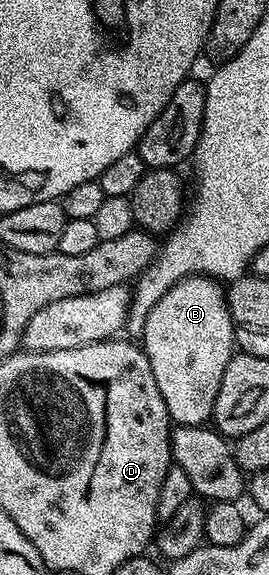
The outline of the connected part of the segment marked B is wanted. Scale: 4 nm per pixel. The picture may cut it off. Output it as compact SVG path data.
M187 276L158 298L144 323L142 347L148 356L150 370L154 370L154 382L158 382L158 390L162 390L162 402L166 402L168 417L177 425L207 425L212 420L218 386L222 386L222 374L226 374L235 342L236 328L221 281L211 276Z

